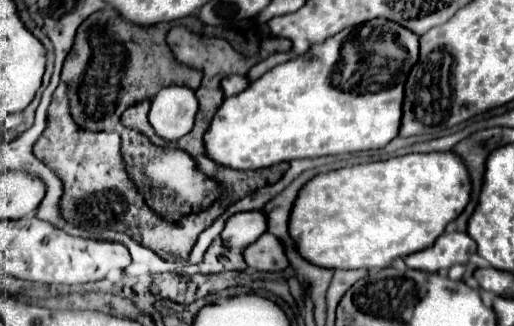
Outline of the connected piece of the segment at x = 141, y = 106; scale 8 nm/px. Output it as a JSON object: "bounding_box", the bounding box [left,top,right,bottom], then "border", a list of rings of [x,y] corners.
{"bounding_box":[122,100,160,142],"border":[[[144,100],[138,102],[138,104],[134,104],[134,106],[130,106],[130,108],[122,114],[122,124],[128,126],[128,128],[132,128],[132,130],[136,130],[136,132],[140,132],[140,134],[144,134],[144,136],[148,136],[148,138],[154,140],[154,142],[160,142],[160,138],[156,138],[152,126],[148,124],[149,110],[149,100]]]}

